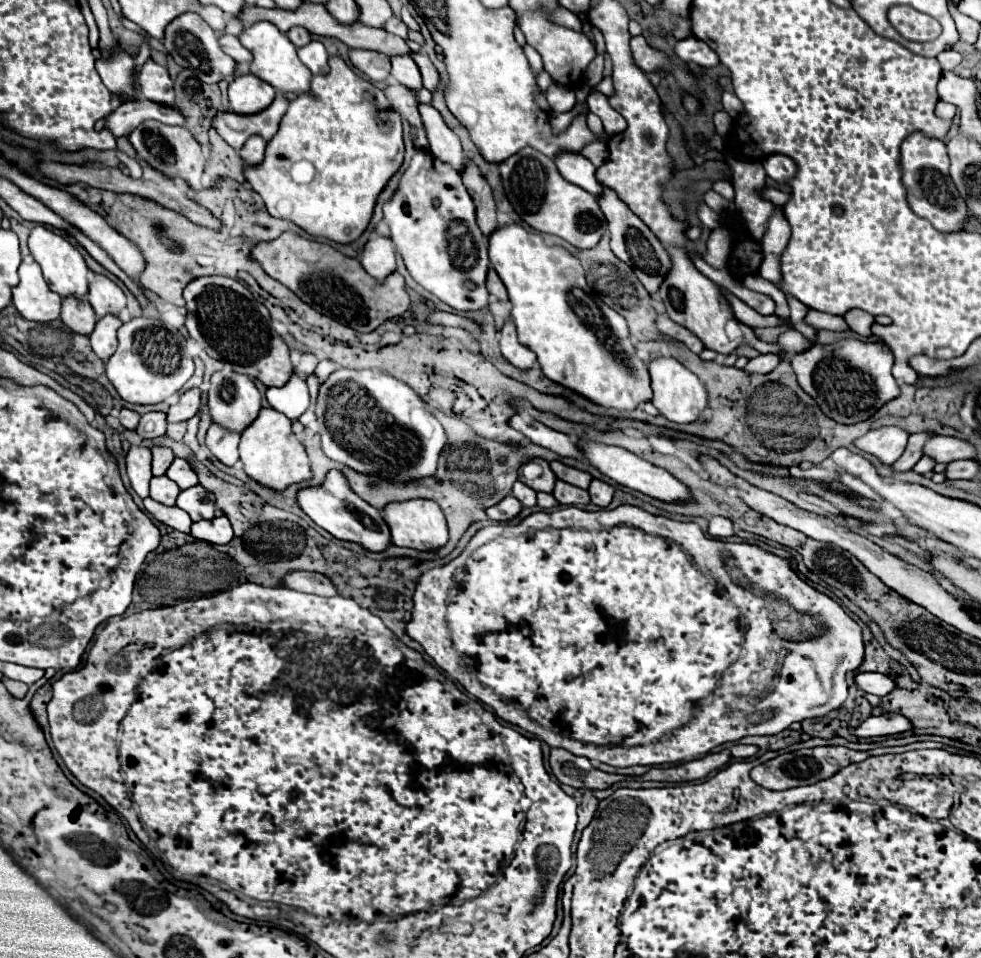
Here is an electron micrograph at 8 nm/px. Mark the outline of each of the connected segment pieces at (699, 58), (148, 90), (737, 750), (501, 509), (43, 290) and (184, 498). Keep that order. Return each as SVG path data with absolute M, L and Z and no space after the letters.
M695 36L678 41L673 52L683 62L697 62L699 66L707 66L707 68L713 68L719 64L719 56Z
M149 58L141 66L139 82L141 82L141 98L155 100L161 104L175 104L173 80L169 78L167 68L157 64L153 58Z
M735 744L735 746L731 748L731 756L733 756L733 758L749 758L749 756L753 756L753 754L757 754L757 752L759 752L757 746L745 746L745 744Z
M505 496L499 504L495 504L495 506L491 506L491 508L485 510L485 514L487 514L489 520L501 520L501 522L511 520L519 512L521 512L521 502L517 502L513 496Z
M33 258L21 262L19 278L19 284L13 286L13 304L17 312L33 322L59 318L61 296L45 284L41 268Z
M201 484L181 490L181 494L177 496L177 506L183 508L191 516L191 520L211 520L215 516L215 498Z

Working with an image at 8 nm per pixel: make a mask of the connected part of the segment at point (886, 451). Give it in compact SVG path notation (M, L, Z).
M881 426L875 430L869 430L865 436L855 440L855 446L863 452L869 452L885 464L893 464L905 450L909 440L909 432L905 432L899 426Z

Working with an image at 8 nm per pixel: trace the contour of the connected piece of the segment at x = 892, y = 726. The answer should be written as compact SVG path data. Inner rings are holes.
M879 714L879 716L871 716L867 718L863 724L859 724L859 728L853 730L855 736L861 738L873 738L873 736L893 736L893 734L901 734L911 730L913 724L909 718L905 718L903 714Z

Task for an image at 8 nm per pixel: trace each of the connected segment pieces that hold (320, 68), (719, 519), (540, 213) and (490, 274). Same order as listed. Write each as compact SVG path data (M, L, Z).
M311 40L307 46L301 46L299 58L313 74L327 74L329 72L329 64L327 64L329 54L319 40Z
M711 516L711 520L709 520L709 534L713 538L729 538L729 536L735 534L733 522L723 518L723 516Z
M527 146L517 154L509 156L501 162L501 178L507 198L511 200L515 212L535 230L561 236L569 244L577 248L595 248L601 236L607 230L607 220L589 192L579 188L577 184L567 182L557 166L555 160L541 154L539 150Z
M489 268L489 270L487 270L487 282L485 282L485 284L487 284L489 294L493 294L493 296L499 298L499 300L507 300L507 290L505 290L501 278L497 276L495 268Z

